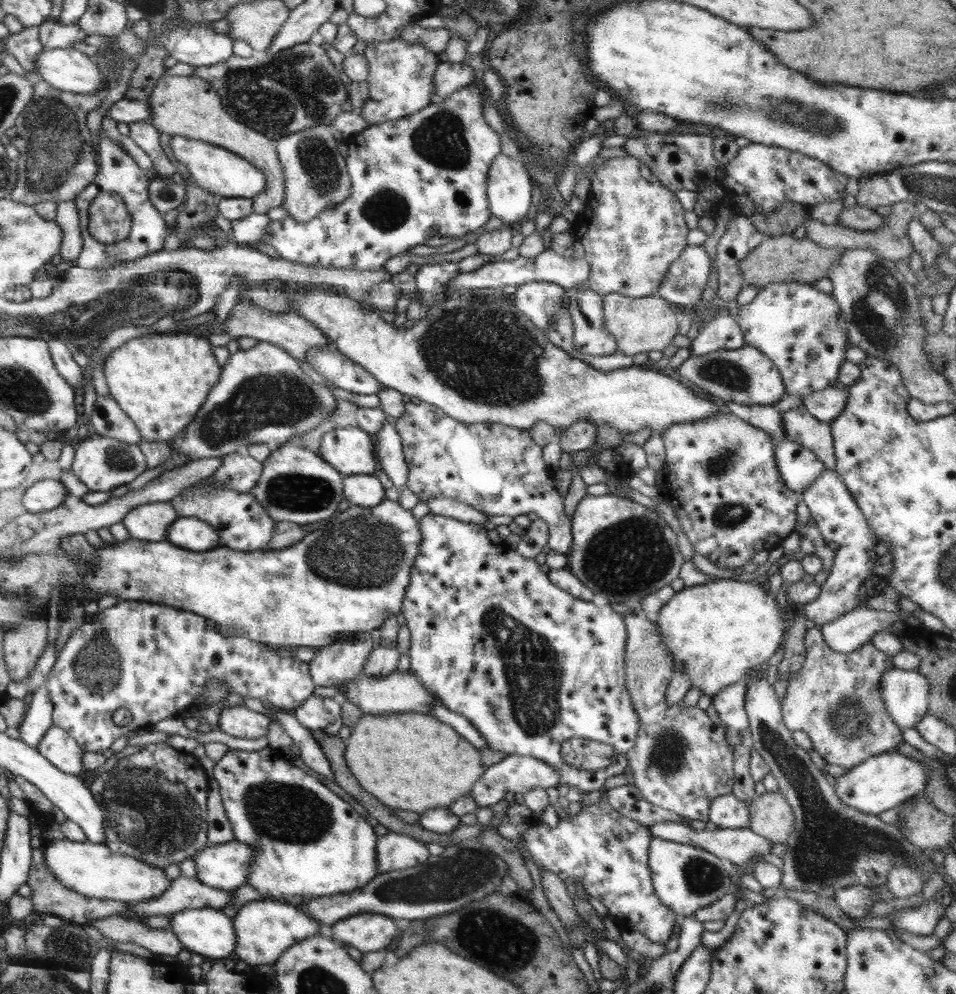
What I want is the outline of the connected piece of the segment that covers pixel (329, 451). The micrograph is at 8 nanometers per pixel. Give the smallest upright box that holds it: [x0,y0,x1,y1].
[319,426,376,477]

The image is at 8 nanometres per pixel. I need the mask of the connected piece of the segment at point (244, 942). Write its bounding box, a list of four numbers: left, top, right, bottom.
[232,900,322,967]

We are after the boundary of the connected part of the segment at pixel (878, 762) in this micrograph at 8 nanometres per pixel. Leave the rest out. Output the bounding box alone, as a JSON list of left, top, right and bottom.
[832,752,928,815]

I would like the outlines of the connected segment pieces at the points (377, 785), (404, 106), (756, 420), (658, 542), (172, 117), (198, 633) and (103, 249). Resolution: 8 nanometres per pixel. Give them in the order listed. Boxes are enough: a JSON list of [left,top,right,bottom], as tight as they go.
[[345,712,487,812],[359,38,441,125],[719,401,786,444],[547,492,685,605],[146,75,284,214],[46,600,314,753],[74,128,174,271]]

